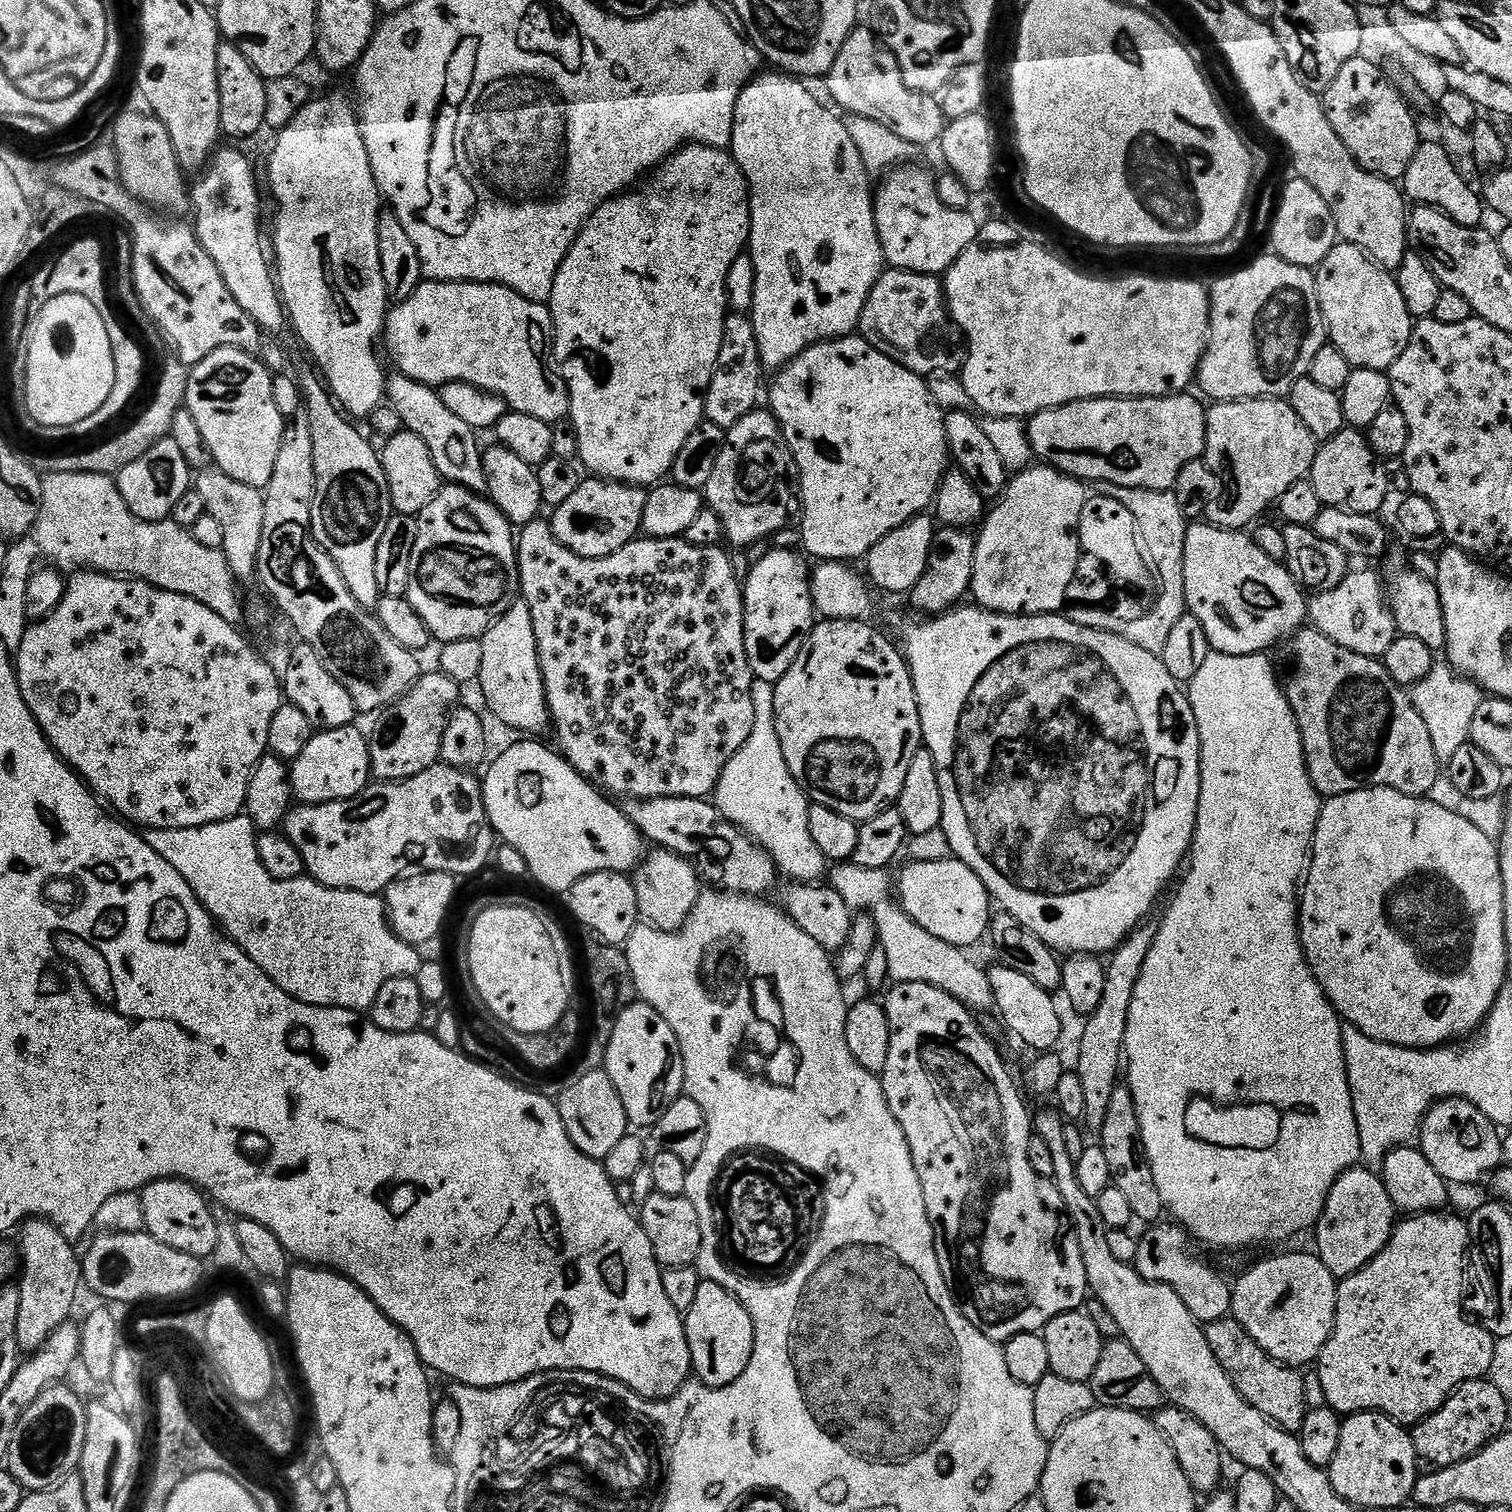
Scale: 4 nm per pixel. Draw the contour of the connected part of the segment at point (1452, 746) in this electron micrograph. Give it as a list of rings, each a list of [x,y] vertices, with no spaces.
[[[1437,663],[1411,689],[1412,705],[1422,714],[1422,722],[1426,722],[1426,730],[1430,730],[1430,742],[1434,742],[1434,754],[1442,762],[1447,762],[1458,754],[1458,750],[1469,743],[1468,731],[1474,722],[1474,713],[1486,698],[1480,685],[1460,675],[1451,664]]]

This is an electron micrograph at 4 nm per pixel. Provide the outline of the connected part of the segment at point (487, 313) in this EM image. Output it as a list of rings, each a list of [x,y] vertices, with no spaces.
[[[424,282],[419,288],[406,298],[406,302],[395,305],[389,311],[387,320],[384,321],[384,330],[382,333],[383,343],[388,343],[388,352],[392,355],[392,360],[397,364],[399,375],[409,376],[410,379],[416,380],[419,384],[429,386],[443,386],[462,381],[475,388],[481,388],[483,392],[489,392],[495,396],[504,399],[505,405],[511,411],[530,414],[534,418],[542,418],[550,425],[555,425],[556,420],[560,420],[569,415],[568,410],[568,388],[560,379],[557,369],[549,363],[550,341],[553,339],[554,329],[552,327],[552,314],[548,304],[539,304],[533,300],[522,298],[522,294],[511,292],[509,288],[503,288],[500,284],[470,284],[467,282]]]

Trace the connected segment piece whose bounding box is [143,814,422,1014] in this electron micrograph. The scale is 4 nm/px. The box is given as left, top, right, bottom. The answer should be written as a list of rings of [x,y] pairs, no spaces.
[[[241,814],[193,828],[162,830],[150,828],[143,833],[144,841],[194,890],[203,908],[222,929],[228,939],[233,940],[250,959],[259,966],[290,998],[306,1002],[310,1006],[341,1008],[361,1014],[371,1009],[378,990],[390,982],[390,978],[415,977],[422,963],[422,956],[415,947],[408,945],[395,935],[389,924],[385,901],[371,892],[352,892],[348,888],[331,888],[311,878],[282,882],[266,874],[266,866],[258,858],[256,837],[258,829],[251,818]]]

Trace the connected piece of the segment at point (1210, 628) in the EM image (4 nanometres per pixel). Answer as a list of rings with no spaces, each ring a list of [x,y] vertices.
[[[1189,523],[1184,543],[1184,603],[1190,615],[1202,622],[1211,651],[1227,656],[1267,653],[1279,640],[1287,641],[1300,631],[1308,612],[1304,599],[1304,589],[1287,567],[1258,550],[1247,531]]]

